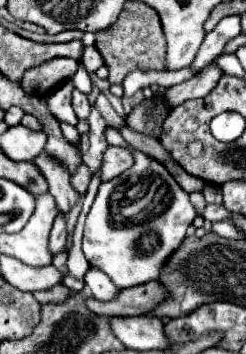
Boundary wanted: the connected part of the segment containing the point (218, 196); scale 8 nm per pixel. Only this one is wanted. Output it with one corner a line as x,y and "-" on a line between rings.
208,184
204,190
202,190
204,198
208,204
222,204
222,192
220,192
220,186
216,184

